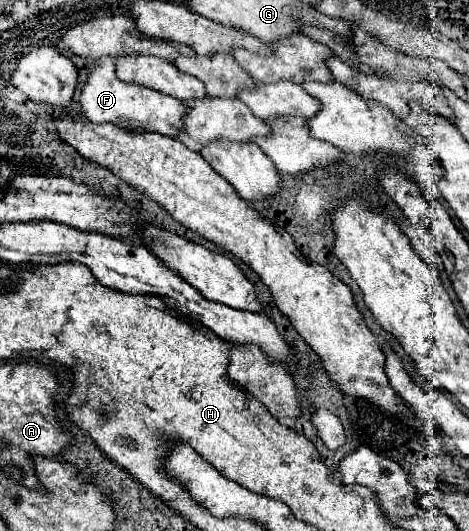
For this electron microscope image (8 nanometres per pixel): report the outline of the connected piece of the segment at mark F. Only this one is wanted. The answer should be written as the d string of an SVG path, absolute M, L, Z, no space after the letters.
M100 58L96 62L96 68L90 72L88 82L82 90L80 102L82 102L86 118L92 124L110 122L110 124L120 124L120 128L126 128L132 132L158 132L172 138L180 138L180 134L184 132L184 118L190 110L190 106L180 102L178 98L166 96L162 92L138 86L138 84L122 82L116 76L112 58Z

